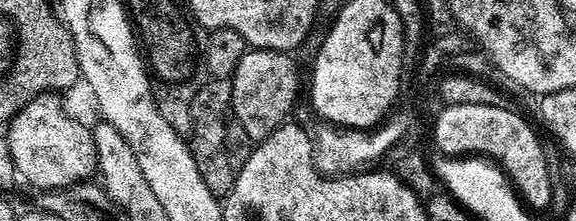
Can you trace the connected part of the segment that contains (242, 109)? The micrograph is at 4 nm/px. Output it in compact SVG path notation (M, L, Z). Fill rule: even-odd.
M250 48L238 60L231 76L232 107L238 116L238 124L246 128L246 136L259 144L271 136L278 127L289 121L293 107L297 105L296 89L300 78L296 75L293 55L283 50L257 50Z

